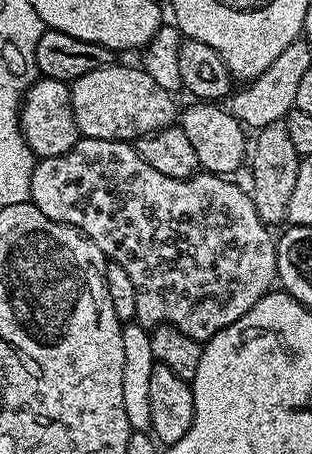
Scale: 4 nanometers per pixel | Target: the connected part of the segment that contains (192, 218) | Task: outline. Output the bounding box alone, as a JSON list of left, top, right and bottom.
[30,137,277,344]

